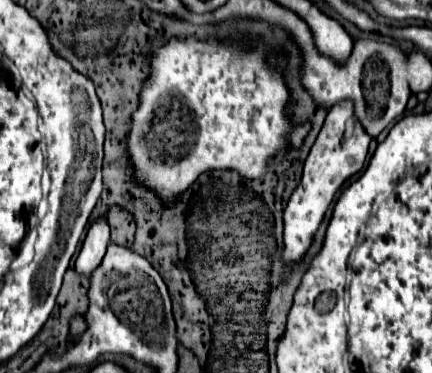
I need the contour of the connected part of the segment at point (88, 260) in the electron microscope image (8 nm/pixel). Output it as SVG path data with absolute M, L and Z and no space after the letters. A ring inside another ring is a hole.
M106 221L94 223L90 227L90 231L88 231L88 235L84 239L82 251L80 251L78 259L76 259L76 271L78 271L78 275L90 277L92 271L96 271L96 267L102 263L102 259L106 255L108 243L110 243L108 223Z

